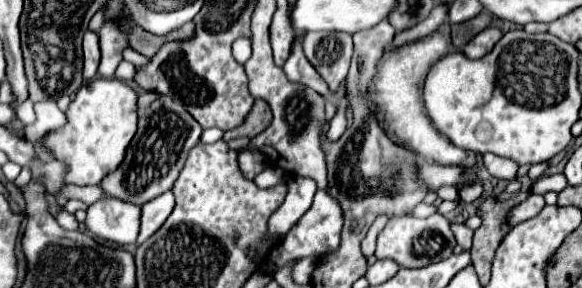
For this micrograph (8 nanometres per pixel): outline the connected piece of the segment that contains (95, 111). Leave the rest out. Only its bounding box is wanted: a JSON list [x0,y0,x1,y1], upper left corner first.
[47,79,137,185]

